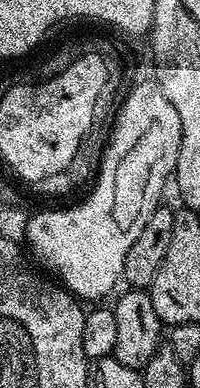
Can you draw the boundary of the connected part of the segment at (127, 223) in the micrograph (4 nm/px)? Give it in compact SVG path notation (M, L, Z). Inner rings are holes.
M132 85L114 115L109 138L110 134L111 143L103 154L99 179L96 180L91 195L80 206L71 206L68 210L43 210L40 214L32 213L27 220L26 245L35 249L36 256L52 270L50 273L80 300L103 300L121 282L125 256L129 256L129 248L133 248L133 240L137 240L137 235L141 233L141 228L145 228L149 216L160 209L159 197L175 173L181 148L181 116L177 116L177 108L173 108L173 104L169 104L169 100L165 100L165 96L154 85Z

